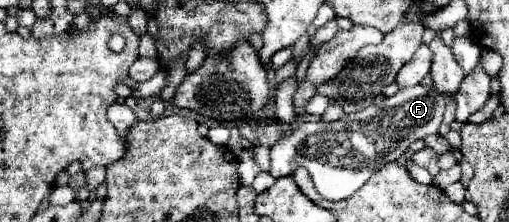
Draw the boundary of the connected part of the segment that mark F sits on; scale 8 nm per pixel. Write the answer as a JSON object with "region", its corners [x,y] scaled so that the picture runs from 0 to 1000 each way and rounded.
{"region":[[[807,387],[760,441],[749,477],[721,477],[662,550],[599,550],[532,667],[532,784],[572,793],[587,748],[611,775],[619,847],[642,901],[674,901],[705,856],[745,748],[780,721],[807,640],[859,604],[882,423],[855,387]]]}

